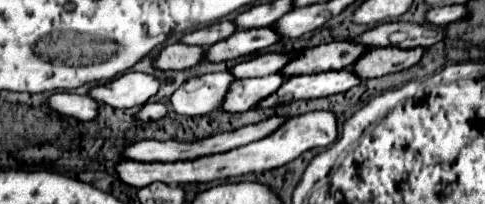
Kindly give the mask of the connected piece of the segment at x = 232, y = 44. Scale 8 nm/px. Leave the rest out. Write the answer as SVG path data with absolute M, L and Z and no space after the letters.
M253 28L253 30L239 30L235 36L229 36L227 40L219 44L211 44L207 48L207 62L225 62L235 60L239 56L253 54L257 50L263 50L271 44L275 44L279 36L273 28Z

